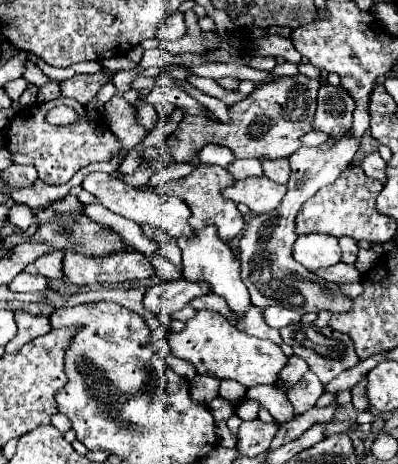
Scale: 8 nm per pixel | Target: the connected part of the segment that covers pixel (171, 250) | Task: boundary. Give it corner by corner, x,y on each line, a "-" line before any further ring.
158,245
158,249
160,249
160,255
164,255
172,265
182,269
182,265
180,265
180,247
178,245

